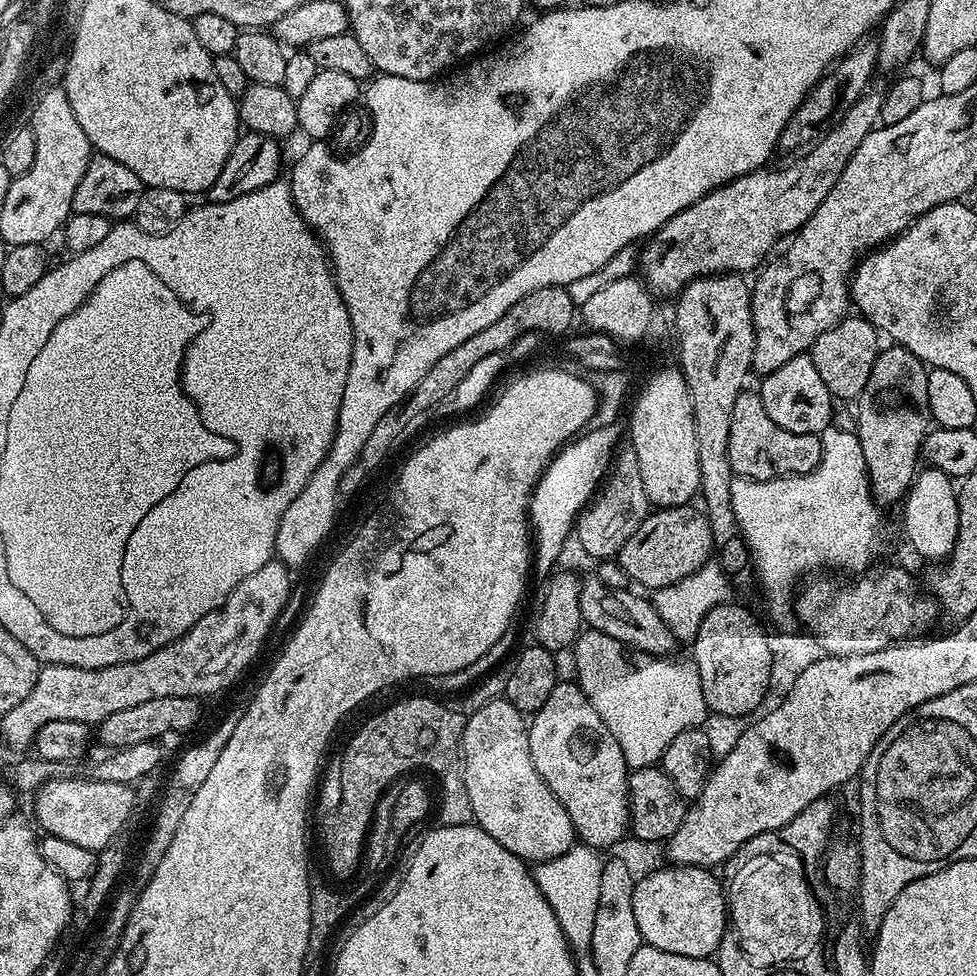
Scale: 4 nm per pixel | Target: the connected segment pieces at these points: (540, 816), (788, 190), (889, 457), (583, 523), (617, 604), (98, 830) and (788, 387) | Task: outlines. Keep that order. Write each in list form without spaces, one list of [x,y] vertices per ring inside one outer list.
[[[497,698],[482,705],[473,716],[469,715],[464,721],[460,750],[466,794],[470,794],[470,806],[473,807],[473,821],[482,830],[486,830],[494,842],[502,842],[510,854],[533,865],[558,858],[577,843],[578,837],[570,822],[570,814],[566,814],[566,806],[554,798],[554,790],[550,790],[550,786],[542,782],[538,770],[534,770],[534,762],[530,758],[528,724],[514,705],[503,698]]]
[[[883,91],[865,92],[821,135],[815,144],[801,151],[795,158],[789,159],[792,160],[789,164],[784,164],[781,168],[772,168],[773,166],[756,168],[752,172],[747,172],[745,176],[736,177],[735,180],[731,180],[720,188],[705,192],[702,198],[698,198],[698,202],[674,214],[657,232],[647,237],[643,245],[645,248],[639,249],[638,268],[640,272],[644,271],[643,283],[657,297],[675,297],[689,282],[696,280],[699,276],[749,274],[748,272],[752,271],[755,273],[765,263],[764,255],[775,246],[776,240],[782,239],[783,236],[791,237],[799,232],[800,227],[812,217],[814,210],[822,206],[826,194],[834,190],[834,182],[842,178],[842,170],[846,170],[846,162],[850,162],[862,138],[866,138],[866,134],[871,132],[879,121],[883,101]]]
[[[888,346],[880,351],[878,358],[874,362],[874,370],[870,370],[870,378],[866,382],[866,390],[862,390],[862,394],[855,401],[856,407],[856,425],[854,431],[858,442],[862,446],[862,458],[866,460],[866,470],[868,471],[868,485],[872,487],[872,498],[877,505],[885,506],[884,504],[892,504],[903,501],[907,496],[909,488],[912,487],[912,481],[916,479],[918,465],[916,459],[919,461],[922,456],[922,449],[924,447],[924,438],[930,431],[930,417],[928,414],[928,374],[929,369],[922,363],[918,357],[909,350],[909,348],[901,348],[899,346]]]
[[[630,446],[621,447],[611,461],[606,479],[576,517],[574,540],[580,543],[586,555],[593,556],[593,561],[607,561],[620,553],[622,546],[626,546],[626,538],[642,526],[649,511],[646,490],[642,490],[642,474],[638,470],[638,454]]]
[[[595,574],[584,576],[580,581],[580,593],[578,594],[581,621],[591,631],[606,634],[637,653],[661,658],[671,657],[672,651],[678,647],[676,635],[662,622],[655,603],[649,597],[647,600],[646,597],[635,596],[630,591],[613,591]]]
[[[78,776],[47,780],[34,793],[35,823],[41,829],[44,827],[59,843],[82,846],[82,850],[87,852],[100,853],[115,836],[125,831],[127,824],[124,823],[136,812],[135,796],[133,785],[122,782],[98,782]]]
[[[811,355],[790,358],[786,366],[778,366],[778,370],[763,377],[759,383],[758,391],[766,406],[766,414],[770,414],[772,421],[782,426],[782,430],[790,430],[790,434],[819,434],[833,423],[834,398],[830,390],[826,390],[826,382],[822,382]]]

